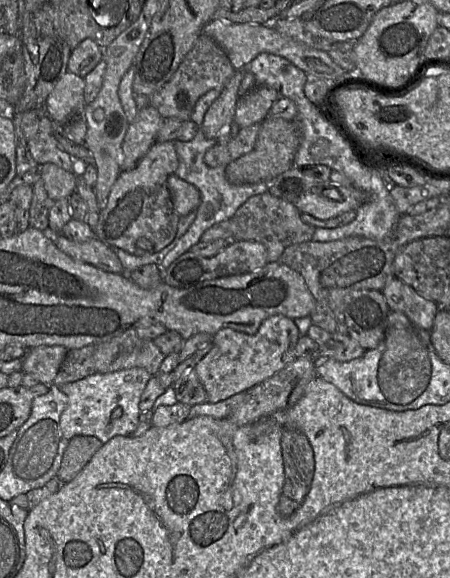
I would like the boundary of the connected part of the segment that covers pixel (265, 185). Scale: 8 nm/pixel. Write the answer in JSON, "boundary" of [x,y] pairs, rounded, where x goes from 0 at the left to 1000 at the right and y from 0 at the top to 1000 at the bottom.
{"boundary":[[[469,154],[442,170],[436,176],[422,208],[427,208],[440,220],[440,227],[431,239],[416,246],[387,244],[387,253],[396,273],[396,291],[389,303],[418,317],[431,320],[447,337],[447,349],[436,362],[436,375],[413,403],[398,413],[393,422],[378,433],[362,446],[353,464],[364,469],[373,460],[398,443],[420,434],[422,429],[444,417],[451,403],[473,389],[516,379],[524,365],[538,356],[553,343],[571,337],[582,337],[598,332],[600,315],[576,315],[567,318],[518,320],[507,315],[500,303],[502,287],[464,289],[453,280],[456,265],[476,251],[482,249],[482,239],[460,239],[449,223],[453,201],[467,182],[484,170],[493,154]]]}

